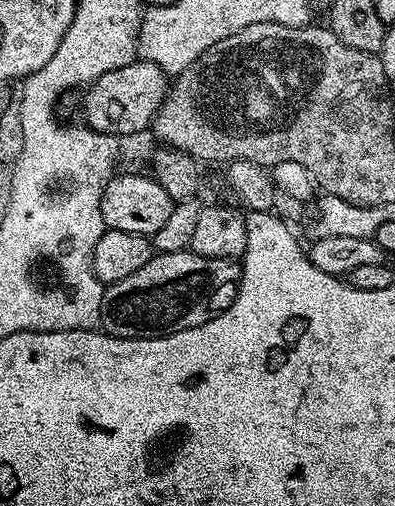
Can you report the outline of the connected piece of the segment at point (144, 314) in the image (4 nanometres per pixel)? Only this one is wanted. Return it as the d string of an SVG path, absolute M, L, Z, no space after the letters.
M193 251L158 253L140 271L102 291L101 328L112 337L163 337L220 315L236 299L242 266L233 257L205 257Z

